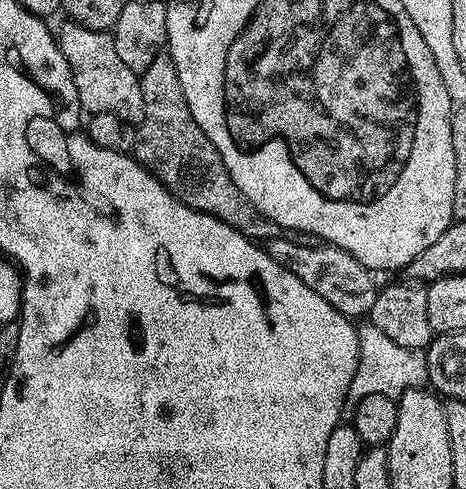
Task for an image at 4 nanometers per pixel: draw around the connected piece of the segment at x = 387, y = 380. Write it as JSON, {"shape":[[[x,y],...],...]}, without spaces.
{"shape":[[[370,322],[358,325],[357,342],[359,364],[352,377],[351,388],[348,389],[348,405],[356,406],[371,395],[396,397],[400,390],[420,387],[428,379],[428,357],[425,350],[403,348]]]}

